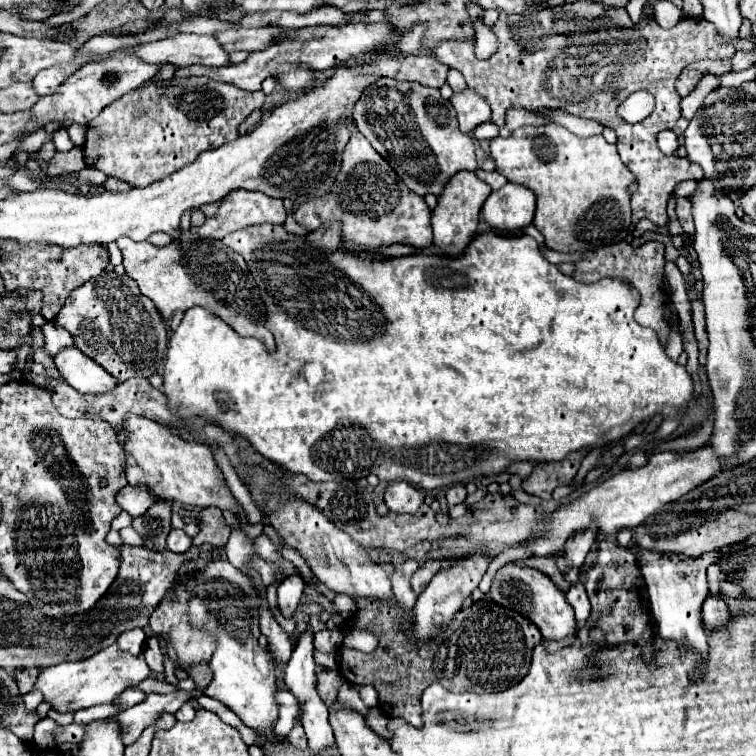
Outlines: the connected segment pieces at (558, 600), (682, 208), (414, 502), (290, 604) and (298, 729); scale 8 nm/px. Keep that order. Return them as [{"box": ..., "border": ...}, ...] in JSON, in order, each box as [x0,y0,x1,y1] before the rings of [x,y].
[{"box":[489,564,577,642],"border":[[[505,564],[503,568],[497,570],[489,592],[499,606],[507,606],[507,608],[523,614],[527,620],[531,620],[539,628],[539,632],[543,634],[545,642],[571,640],[577,632],[575,612],[565,602],[565,594],[559,592],[555,588],[555,584],[539,570],[521,568],[517,564]]]},{"box":[677,198,695,236],"border":[[[677,198],[677,218],[683,226],[683,232],[693,236],[695,226],[693,226],[693,218],[691,218],[691,202],[687,198]]]},{"box":[383,482,425,514],"border":[[[391,482],[383,494],[385,504],[395,514],[415,514],[425,494],[409,482]]]},{"box":[277,574,303,618],"border":[[[299,574],[285,578],[277,586],[277,604],[279,604],[279,610],[285,618],[293,616],[293,612],[299,606],[301,594],[303,594],[303,578]]]},{"box":[289,724,307,748],"border":[[[295,724],[293,730],[289,732],[289,742],[297,748],[307,748],[307,738],[305,738],[305,732],[303,732],[303,726],[301,724]]]}]

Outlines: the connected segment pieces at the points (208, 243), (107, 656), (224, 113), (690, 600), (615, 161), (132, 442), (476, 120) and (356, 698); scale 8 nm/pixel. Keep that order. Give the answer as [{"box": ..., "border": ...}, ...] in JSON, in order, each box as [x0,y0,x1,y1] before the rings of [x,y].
[{"box":[117,232,275,352],"border":[[[183,232],[181,234],[181,244],[177,244],[173,240],[173,244],[165,246],[165,248],[157,248],[149,242],[135,242],[127,236],[119,238],[117,242],[121,254],[123,254],[123,266],[127,270],[127,274],[137,282],[139,290],[153,300],[153,304],[157,306],[159,314],[169,320],[175,312],[187,312],[193,306],[201,306],[205,310],[209,310],[211,314],[219,316],[221,320],[225,320],[237,334],[241,336],[253,336],[259,338],[265,348],[269,352],[275,350],[275,340],[273,334],[265,328],[265,304],[259,296],[259,288],[255,286],[253,274],[247,268],[247,262],[241,258],[241,254],[229,250],[225,244],[221,244],[221,240],[211,240],[211,238],[199,238],[193,232]]]},{"box":[35,646,149,712],"border":[[[109,646],[91,658],[77,660],[77,662],[63,662],[57,666],[43,668],[35,690],[39,690],[45,698],[45,702],[57,710],[57,712],[77,712],[95,704],[107,704],[115,696],[119,696],[123,690],[127,690],[131,684],[139,684],[149,676],[149,666],[143,656],[131,656],[117,650],[117,646]]]},{"box":[83,76,265,188],"border":[[[189,76],[189,78],[169,78],[165,82],[147,82],[123,98],[111,102],[111,106],[105,106],[101,114],[91,120],[91,126],[87,126],[85,144],[83,144],[83,156],[85,164],[91,168],[101,170],[103,174],[129,182],[133,188],[149,186],[151,182],[157,182],[159,178],[165,178],[167,174],[173,174],[175,170],[195,162],[197,154],[203,150],[219,148],[227,142],[233,142],[239,136],[239,124],[257,108],[263,106],[265,94],[259,92],[247,92],[233,84],[223,84],[207,76]]]},{"box":[639,552,717,658],"border":[[[645,552],[639,558],[639,566],[647,584],[649,600],[651,600],[651,614],[657,624],[657,634],[663,642],[675,642],[685,650],[691,650],[699,654],[701,658],[707,658],[709,654],[709,638],[703,628],[701,620],[701,604],[707,598],[707,566],[717,562],[715,552],[703,554],[699,558],[685,558],[685,556],[671,556],[671,554],[655,554]]]},{"box":[489,126,635,252],"border":[[[523,126],[517,128],[509,138],[493,138],[489,142],[489,152],[497,164],[497,172],[501,172],[509,182],[523,184],[535,192],[537,212],[533,224],[543,234],[547,248],[555,252],[591,250],[607,244],[617,244],[627,236],[627,230],[631,226],[631,196],[627,192],[627,186],[635,178],[631,170],[621,162],[617,148],[613,144],[607,144],[601,134],[579,138],[563,126]]]},{"box":[123,414,239,514],"border":[[[129,414],[123,422],[127,430],[125,442],[125,472],[131,486],[143,484],[159,500],[171,500],[181,504],[193,504],[199,508],[217,506],[223,512],[239,514],[239,502],[223,482],[223,472],[217,466],[213,452],[197,442],[185,442],[169,428],[143,418]]]},{"box":[451,90,491,134],"border":[[[461,90],[455,92],[451,96],[451,104],[457,112],[457,120],[459,120],[459,128],[469,134],[477,124],[487,122],[491,118],[491,108],[485,102],[485,98],[479,98],[479,94],[475,94],[475,90]]]},{"box":[337,682,370,715],"border":[[[345,682],[337,695],[337,700],[340,704],[350,707],[353,711],[359,712],[363,715],[367,714],[370,707],[368,707],[360,698],[358,686]]]}]

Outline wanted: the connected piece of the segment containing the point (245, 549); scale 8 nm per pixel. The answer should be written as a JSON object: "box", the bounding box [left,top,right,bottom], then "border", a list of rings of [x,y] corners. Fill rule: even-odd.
{"box":[223,530,255,568],"border":[[[231,530],[229,542],[223,546],[223,552],[225,552],[225,558],[237,568],[245,566],[247,558],[255,554],[251,548],[251,538],[247,538],[241,530]]]}

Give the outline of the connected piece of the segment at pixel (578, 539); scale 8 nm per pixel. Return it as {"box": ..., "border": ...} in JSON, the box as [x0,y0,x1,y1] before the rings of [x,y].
{"box":[563,530,597,566],"border":[[[585,530],[583,534],[575,534],[573,538],[569,538],[567,546],[563,548],[563,558],[567,562],[567,566],[579,566],[585,562],[587,552],[591,550],[591,544],[597,538],[597,530]]]}

